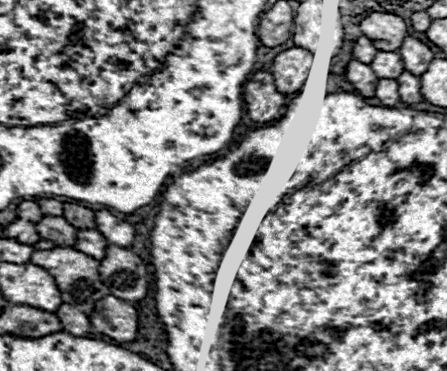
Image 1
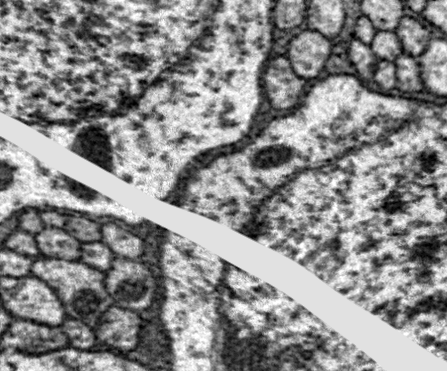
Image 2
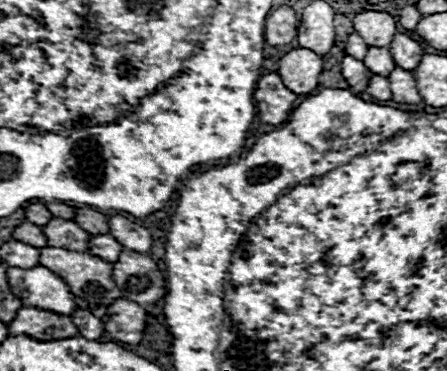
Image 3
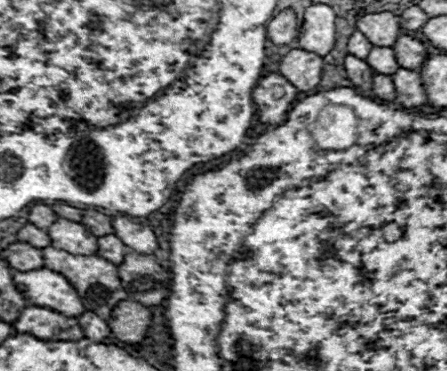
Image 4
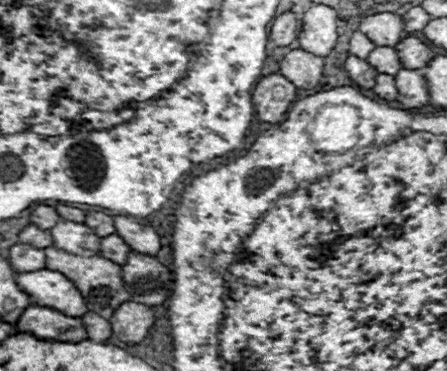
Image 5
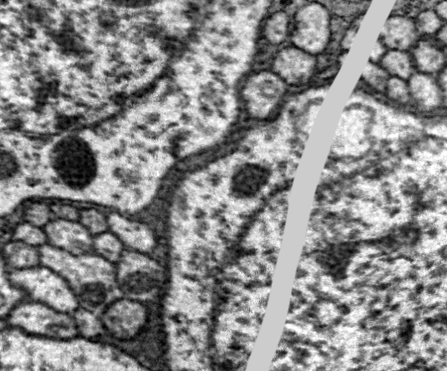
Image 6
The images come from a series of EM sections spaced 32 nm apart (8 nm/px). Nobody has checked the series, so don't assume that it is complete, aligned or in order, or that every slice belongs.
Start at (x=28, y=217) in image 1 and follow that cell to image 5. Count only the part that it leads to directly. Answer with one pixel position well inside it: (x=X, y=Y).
(x=45, y=217)

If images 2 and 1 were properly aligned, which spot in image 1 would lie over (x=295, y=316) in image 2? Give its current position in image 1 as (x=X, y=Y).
(x=309, y=309)

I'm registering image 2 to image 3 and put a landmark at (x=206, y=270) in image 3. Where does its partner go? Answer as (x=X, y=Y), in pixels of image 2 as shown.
(x=201, y=278)

